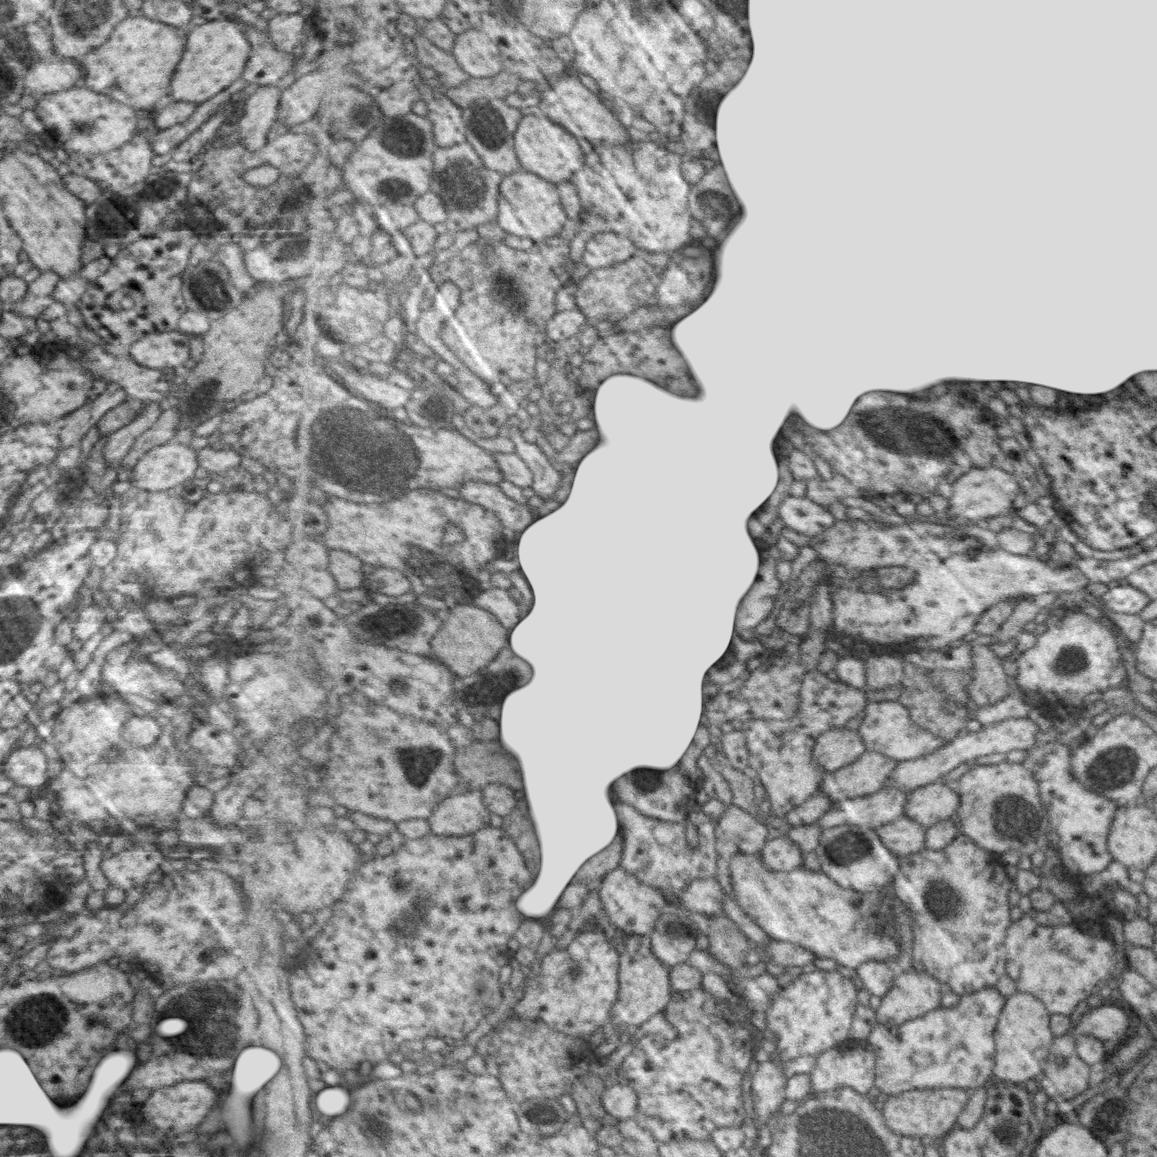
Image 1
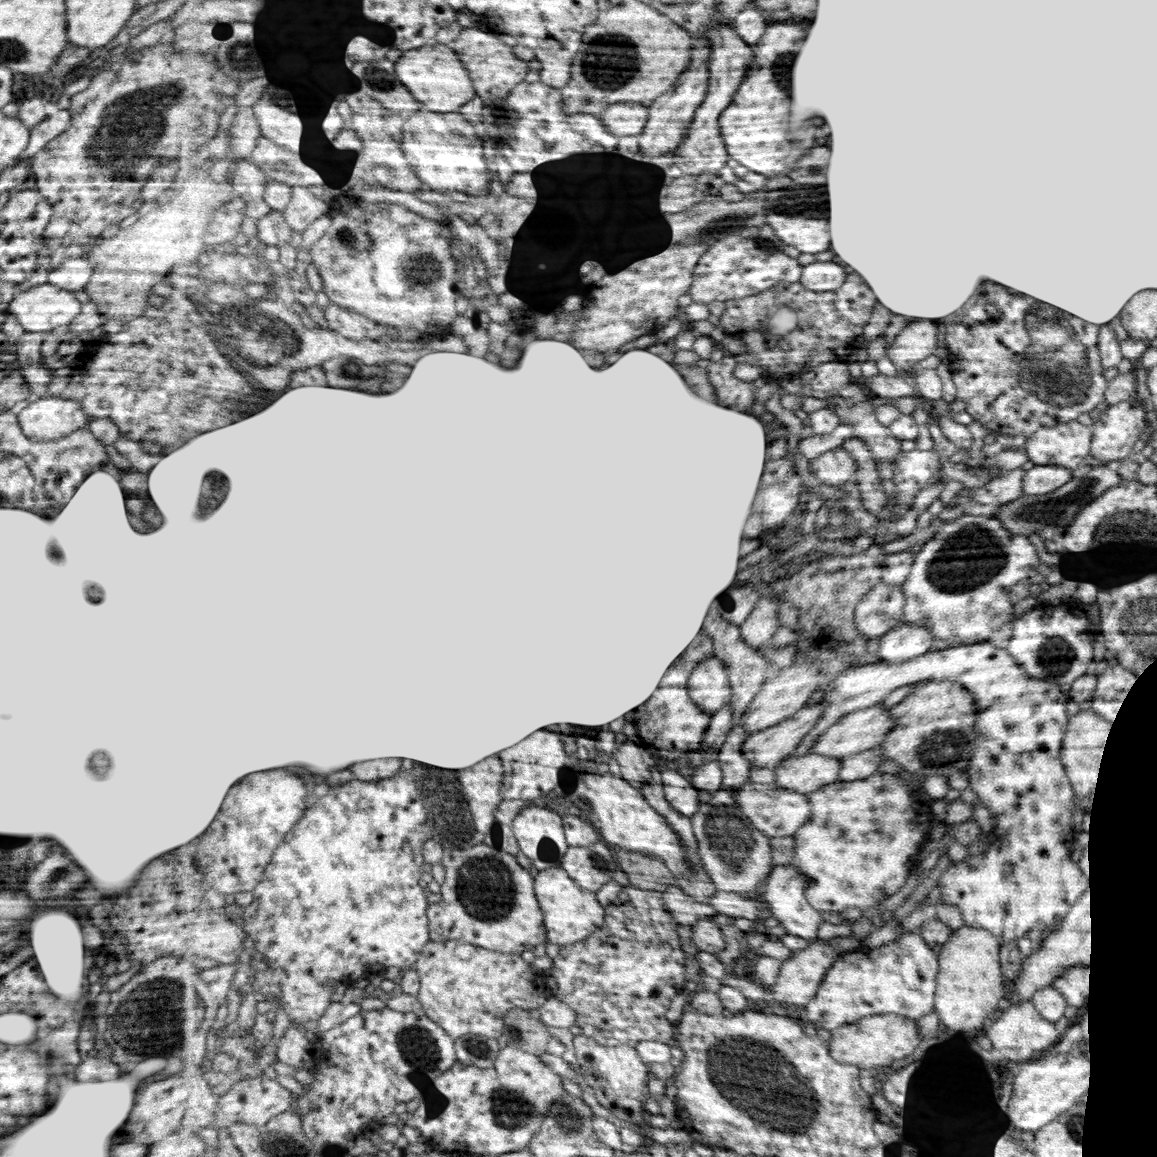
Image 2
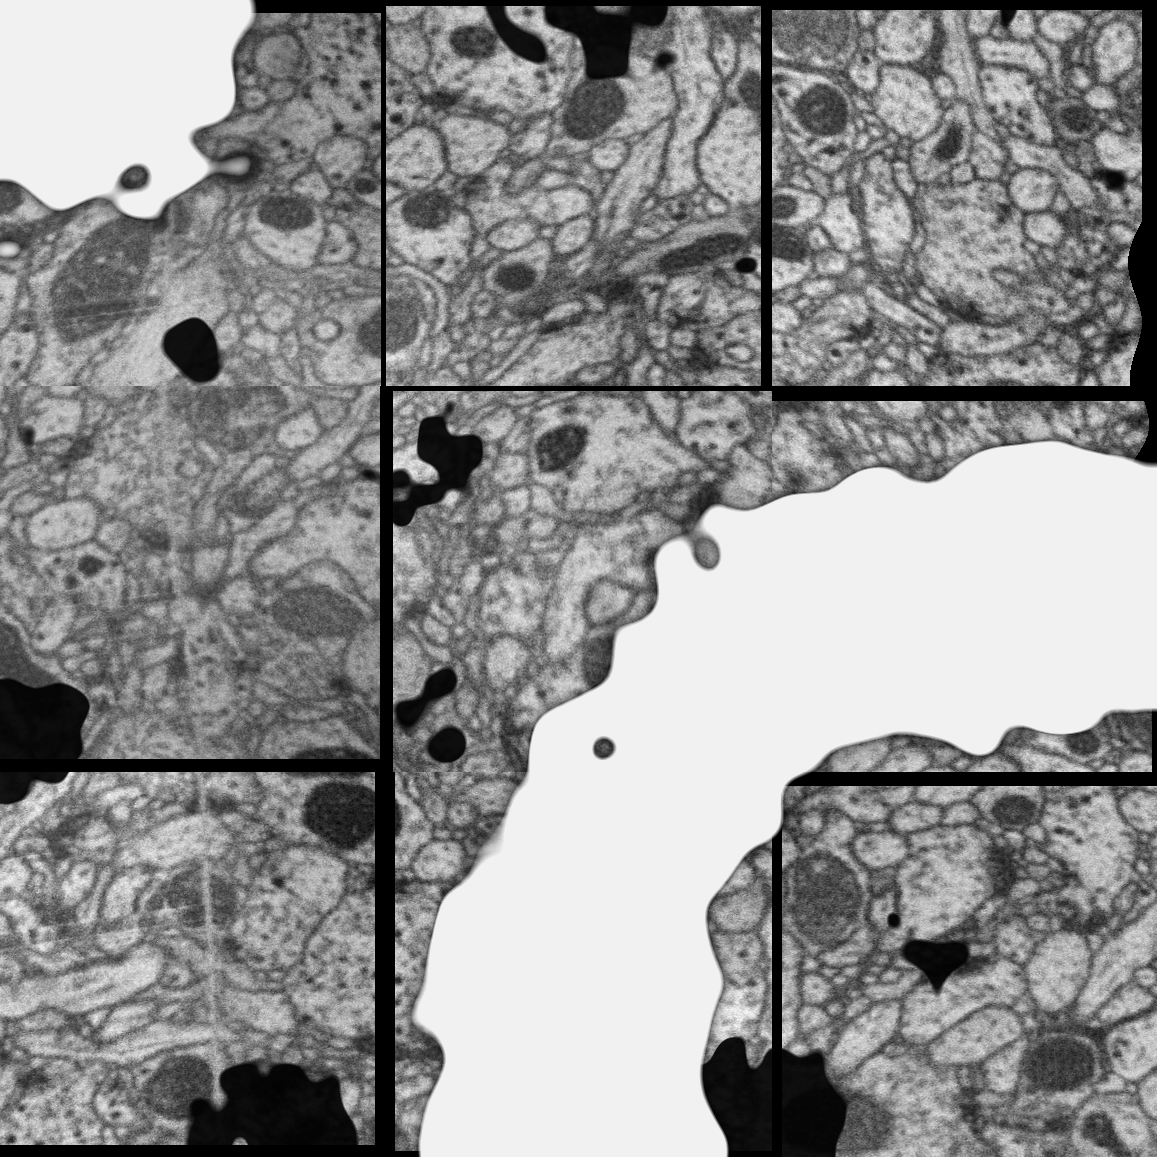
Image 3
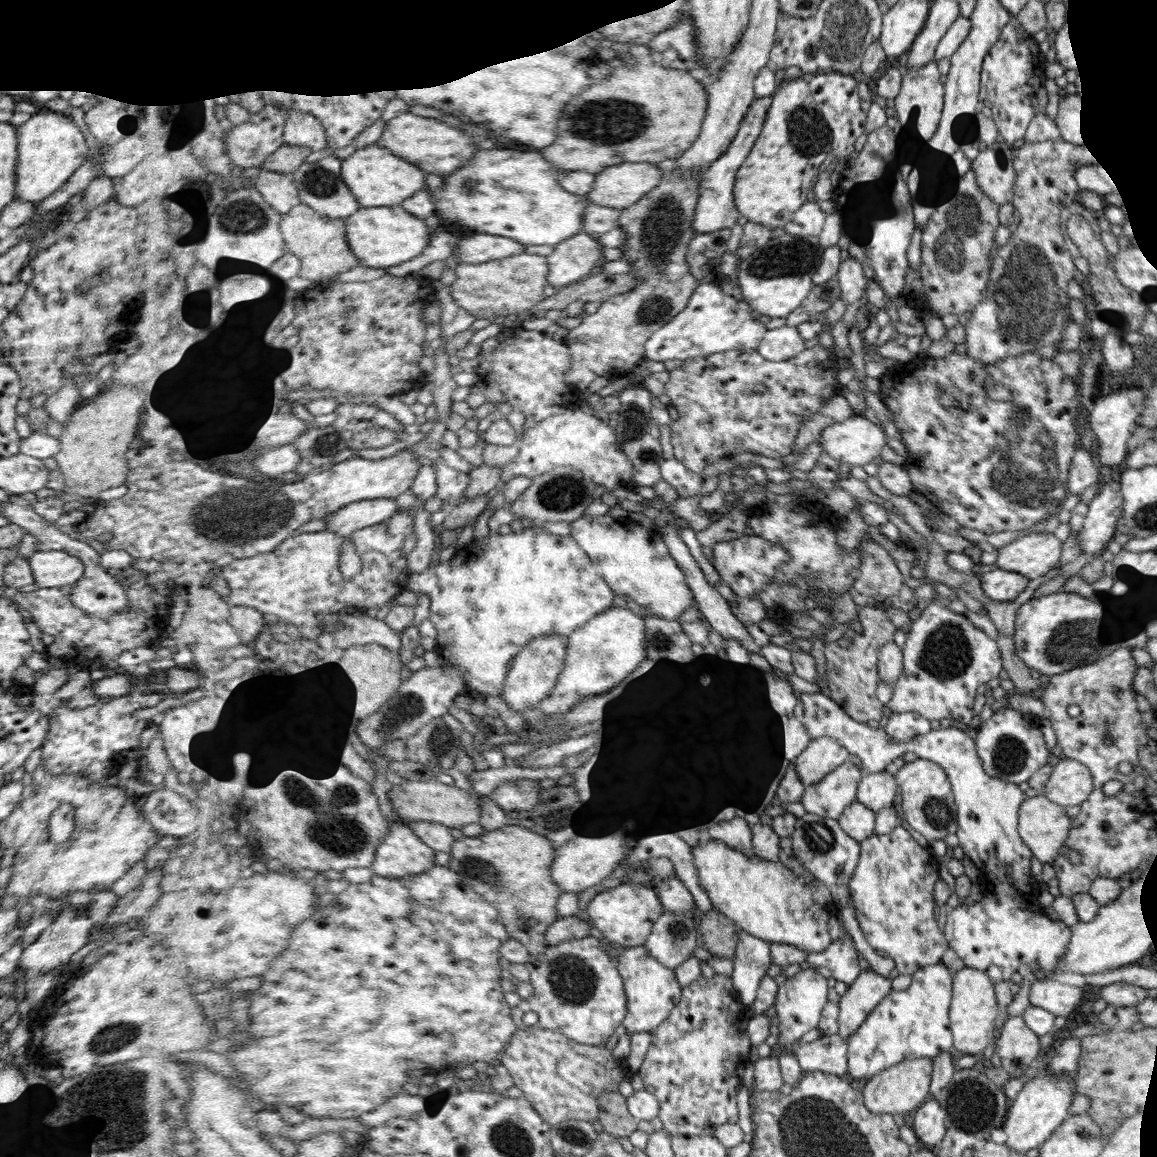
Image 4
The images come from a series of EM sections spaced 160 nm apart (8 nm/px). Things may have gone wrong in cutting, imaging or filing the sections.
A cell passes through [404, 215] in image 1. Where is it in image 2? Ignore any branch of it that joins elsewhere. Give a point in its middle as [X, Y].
[277, 163]

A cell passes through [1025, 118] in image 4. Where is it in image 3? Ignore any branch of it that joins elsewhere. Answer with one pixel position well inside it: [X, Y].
[1009, 95]

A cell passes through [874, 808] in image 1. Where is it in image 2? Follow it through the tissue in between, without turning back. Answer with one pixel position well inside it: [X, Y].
[766, 749]

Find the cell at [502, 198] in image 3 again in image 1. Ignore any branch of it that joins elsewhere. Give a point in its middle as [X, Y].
[638, 192]

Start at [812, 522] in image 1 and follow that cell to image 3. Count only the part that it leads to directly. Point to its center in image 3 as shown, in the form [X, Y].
[712, 420]

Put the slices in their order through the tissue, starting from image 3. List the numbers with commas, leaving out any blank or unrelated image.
3, 2, 4, 1

